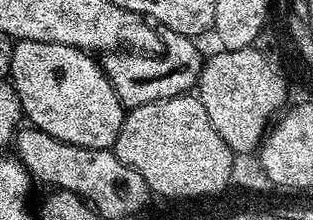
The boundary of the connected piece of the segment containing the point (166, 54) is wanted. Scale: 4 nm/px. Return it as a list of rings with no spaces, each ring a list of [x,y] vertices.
[[[163,29],[161,36],[160,54],[110,52],[101,59],[102,71],[108,76],[123,107],[133,108],[152,100],[168,100],[172,96],[189,94],[197,87],[204,54],[194,47],[195,39],[189,34],[177,34],[168,29]]]

